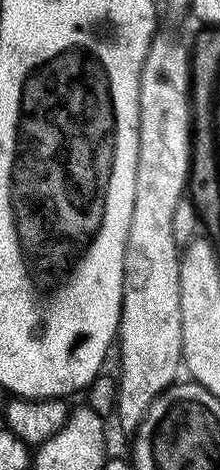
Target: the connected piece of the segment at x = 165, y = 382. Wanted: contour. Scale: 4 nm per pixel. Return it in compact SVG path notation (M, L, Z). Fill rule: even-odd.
M164 30L158 31L153 37L151 46L147 50L147 58L143 62L143 70L139 74L139 158L135 170L135 210L131 210L131 226L127 234L127 246L123 258L123 298L121 299L121 326L119 329L119 348L121 344L121 376L117 381L117 407L115 417L117 424L123 431L129 434L136 433L139 422L147 414L151 402L159 398L159 394L167 391L178 379L177 371L183 368L181 358L181 347L183 346L183 318L179 314L179 266L181 265L181 252L179 245L175 242L175 234L171 234L171 221L175 215L175 206L187 192L187 181L189 178L189 153L191 151L191 52L185 48L173 36L168 36Z

